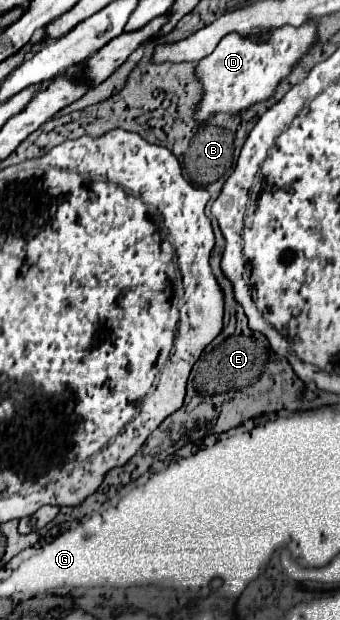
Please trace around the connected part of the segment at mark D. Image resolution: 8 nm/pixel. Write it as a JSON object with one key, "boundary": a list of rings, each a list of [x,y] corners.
{"boundary":[[[306,20],[300,28],[282,26],[272,34],[266,34],[266,40],[240,38],[238,34],[224,36],[216,50],[198,62],[196,74],[202,82],[204,96],[198,104],[195,120],[202,124],[218,113],[236,115],[244,111],[244,108],[266,100],[276,90],[278,82],[290,74],[292,66],[314,44],[314,36],[316,20]]]}

